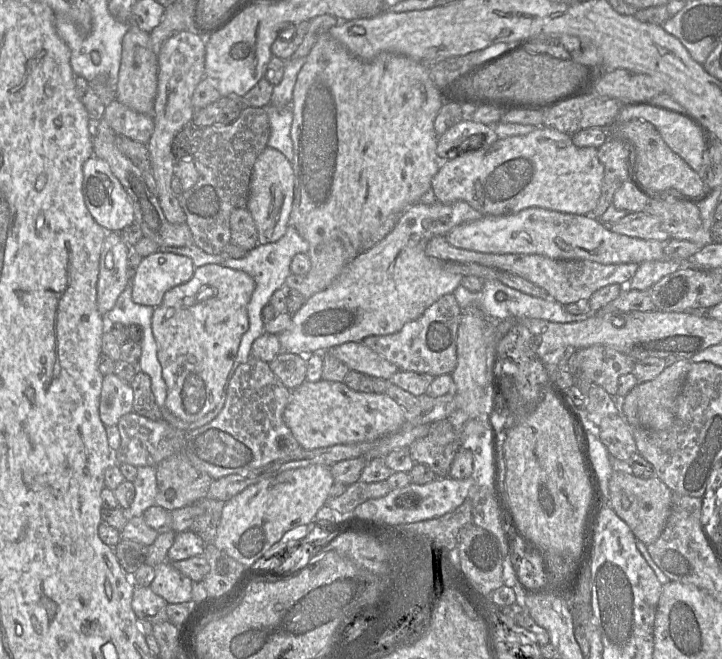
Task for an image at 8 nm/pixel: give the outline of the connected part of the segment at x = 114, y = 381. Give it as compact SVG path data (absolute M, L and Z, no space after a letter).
M115 373L103 377L99 401L99 415L108 427L117 425L120 418L133 411L134 392L130 384L122 381Z

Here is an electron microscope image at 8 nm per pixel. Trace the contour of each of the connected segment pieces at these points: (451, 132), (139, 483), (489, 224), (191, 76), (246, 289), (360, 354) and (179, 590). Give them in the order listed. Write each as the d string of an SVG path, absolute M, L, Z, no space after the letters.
M463 119L438 137L437 155L441 159L456 157L462 142L473 135L483 135L486 144L492 144L499 139L491 126L472 119Z
M136 466L137 476L134 480L135 497L129 508L124 509L127 519L142 516L151 506L156 505L157 479L156 466Z
M531 207L516 214L484 215L456 226L445 235L456 248L491 254L538 254L551 259L590 260L601 264L623 264L661 260L665 242L617 234L592 215L578 215Z
M192 29L170 37L158 53L158 88L154 102L154 132L149 141L151 168L158 185L158 198L166 218L173 224L186 223L186 215L179 197L171 188L176 159L172 153L174 136L187 124L192 124L196 109L192 105L193 93L206 76L206 37Z
M207 264L197 267L193 277L186 283L173 287L168 290L163 298L162 304L155 308L152 317L152 329L157 344L157 356L162 367L162 376L167 385L167 397L165 407L177 418L186 423L192 423L212 411L221 399L223 388L237 357L241 338L249 329L248 304L255 290L254 279L244 271L234 270L223 265Z
M346 342L332 347L329 351L345 363L350 370L361 372L367 376L390 380L399 371L395 364L365 346L362 342Z
M165 561L154 567L156 575L150 588L168 604L191 603L193 581Z

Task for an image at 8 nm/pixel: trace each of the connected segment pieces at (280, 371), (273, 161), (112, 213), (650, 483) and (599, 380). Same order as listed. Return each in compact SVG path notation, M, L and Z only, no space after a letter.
M280 352L270 363L270 369L290 390L306 381L307 358L305 355Z
M267 146L254 164L247 203L258 230L259 244L276 242L285 235L290 224L294 193L295 174L292 163L280 151Z
M92 156L83 166L83 195L87 208L94 220L106 231L120 232L135 222L133 204L119 179L113 174L109 164Z
M614 470L608 482L609 505L645 545L662 533L671 510L672 491L659 478L643 479L624 470Z
M592 345L576 350L579 369L609 395L617 394L619 377L632 373L636 362L630 356L609 346Z

